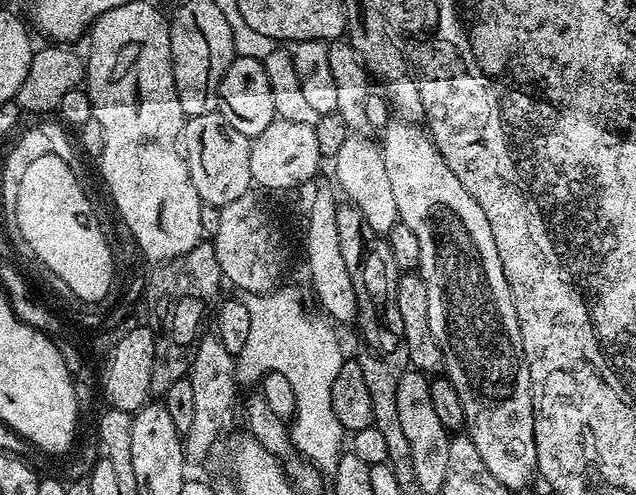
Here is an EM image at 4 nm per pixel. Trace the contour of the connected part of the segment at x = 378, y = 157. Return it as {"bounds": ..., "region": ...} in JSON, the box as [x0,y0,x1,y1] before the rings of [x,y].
{"bounds":[333,134,399,234],"region":[[[349,134],[341,145],[341,150],[333,158],[335,164],[335,180],[338,191],[345,195],[346,203],[353,205],[365,218],[367,225],[380,234],[390,232],[399,220],[397,202],[393,198],[393,182],[389,182],[389,174],[385,171],[385,158],[380,147],[366,140],[363,134]]]}

